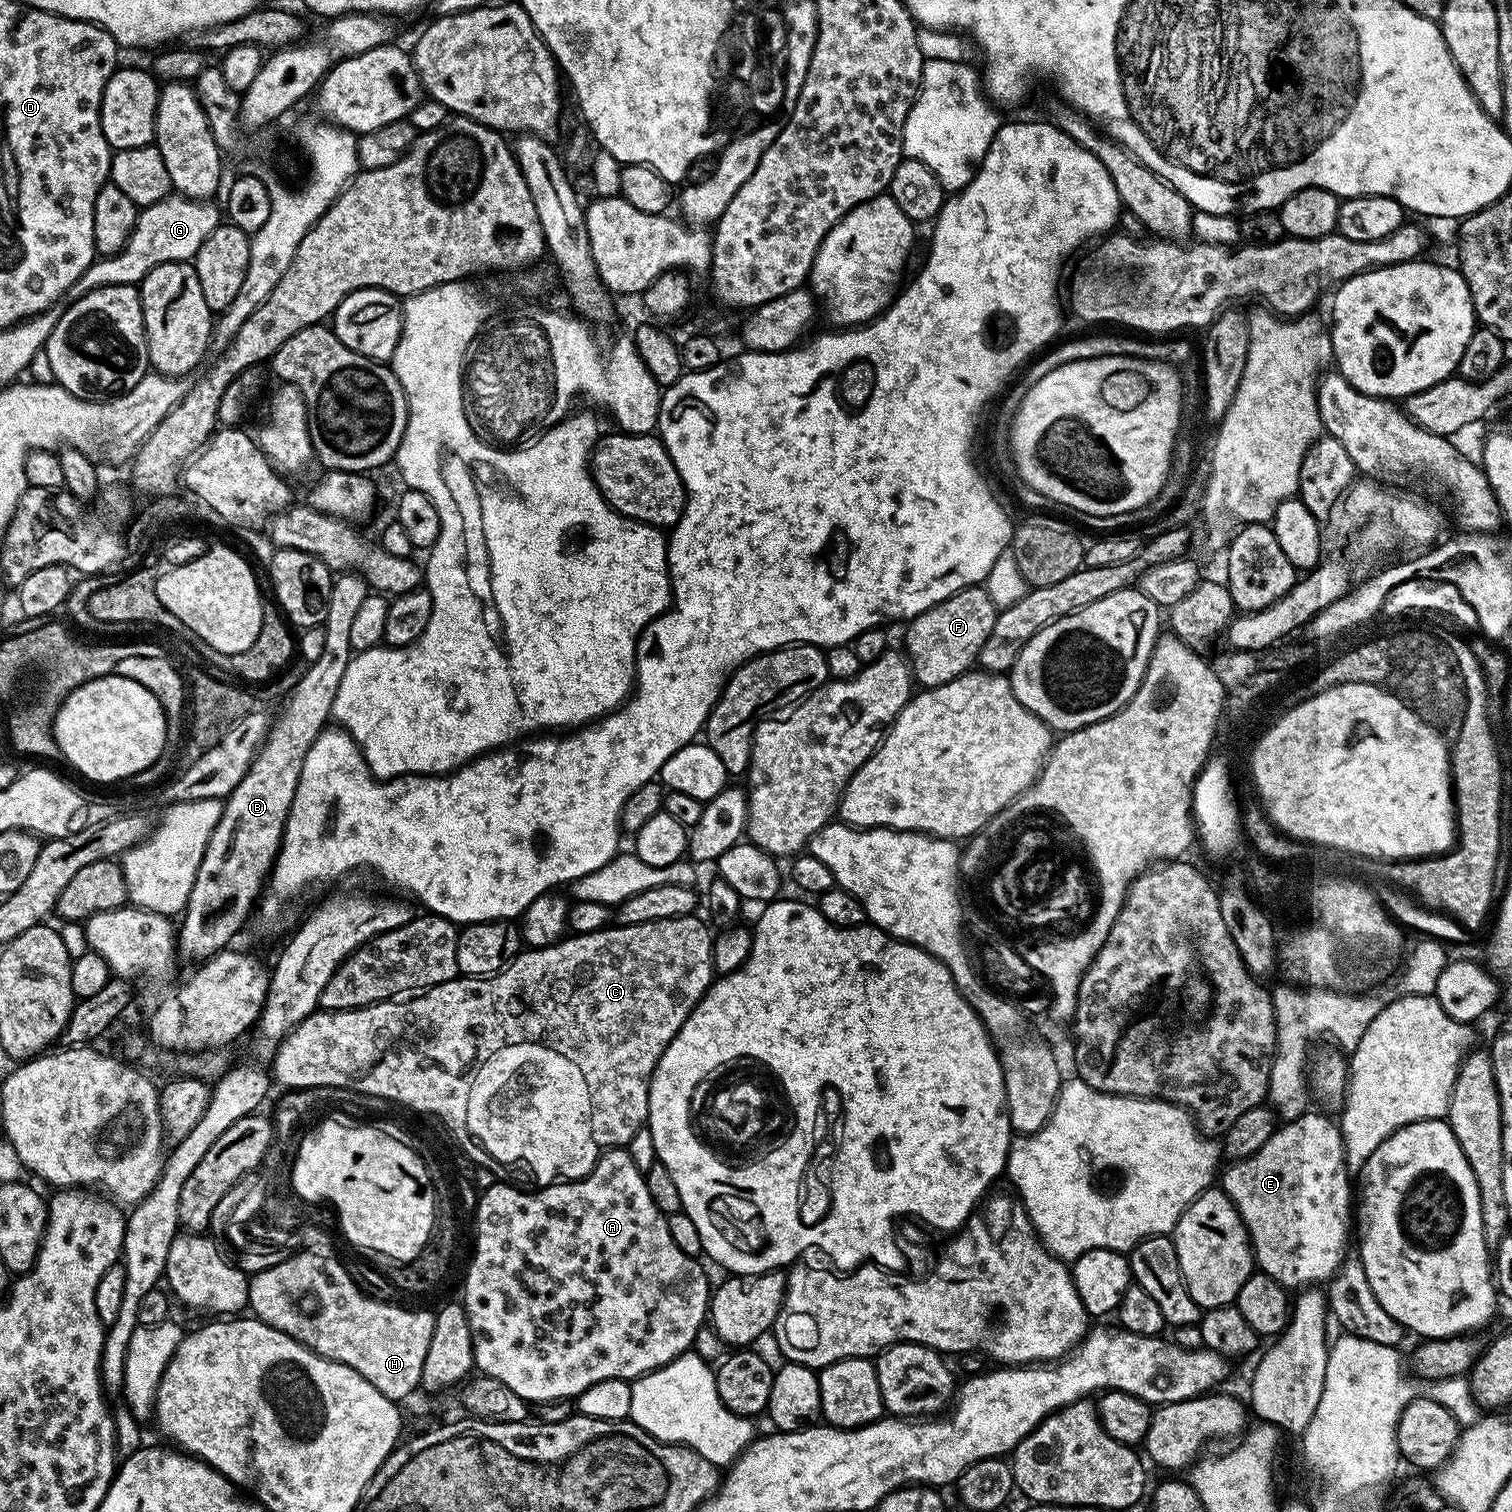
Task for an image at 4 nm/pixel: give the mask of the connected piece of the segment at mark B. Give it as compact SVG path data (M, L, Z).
M345 572L333 579L330 606L322 625L326 634L322 654L318 662L305 667L298 686L294 686L283 701L280 717L271 721L268 734L242 782L238 782L223 801L222 818L218 818L218 826L214 826L214 834L210 834L206 854L202 854L202 866L198 866L188 905L178 924L181 957L193 956L196 962L203 962L217 956L243 930L248 915L251 912L253 915L284 843L284 827L294 802L302 762L306 762L310 746L329 723L342 674L346 674L346 666L353 658L350 626L368 595L369 586L357 573Z

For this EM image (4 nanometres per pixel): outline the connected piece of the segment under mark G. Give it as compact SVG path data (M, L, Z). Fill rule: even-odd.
M173 194L148 208L139 209L136 225L124 249L113 256L93 260L92 265L78 278L71 295L85 296L90 290L105 286L139 285L146 274L154 270L154 266L162 266L166 262L191 261L202 242L206 242L206 238L210 238L212 231L222 223L221 209L219 212L214 205L206 200L189 200L186 196Z

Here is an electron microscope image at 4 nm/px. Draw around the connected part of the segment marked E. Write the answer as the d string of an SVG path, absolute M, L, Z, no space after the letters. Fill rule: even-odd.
M1308 1110L1303 1116L1297 1120L1288 1123L1281 1123L1274 1135L1266 1142L1266 1146L1262 1146L1262 1150L1258 1150L1258 1154L1250 1154L1250 1158L1245 1160L1234 1160L1227 1165L1222 1172L1222 1180L1224 1176L1224 1184L1222 1190L1230 1198L1230 1202L1234 1202L1234 1206L1238 1210L1238 1214L1242 1218L1242 1222L1248 1231L1248 1240L1252 1243L1252 1254L1254 1264L1257 1269L1266 1274L1270 1274L1270 1278L1274 1278L1274 1282L1278 1282L1284 1288L1289 1290L1308 1290L1313 1286L1323 1285L1336 1275L1336 1271L1342 1266L1344 1257L1349 1255L1348 1248L1348 1231L1354 1228L1354 1188L1352 1192L1353 1177L1346 1166L1346 1158L1344 1157L1344 1139L1340 1133L1340 1125L1335 1119L1332 1120L1328 1116L1319 1116L1314 1110Z

